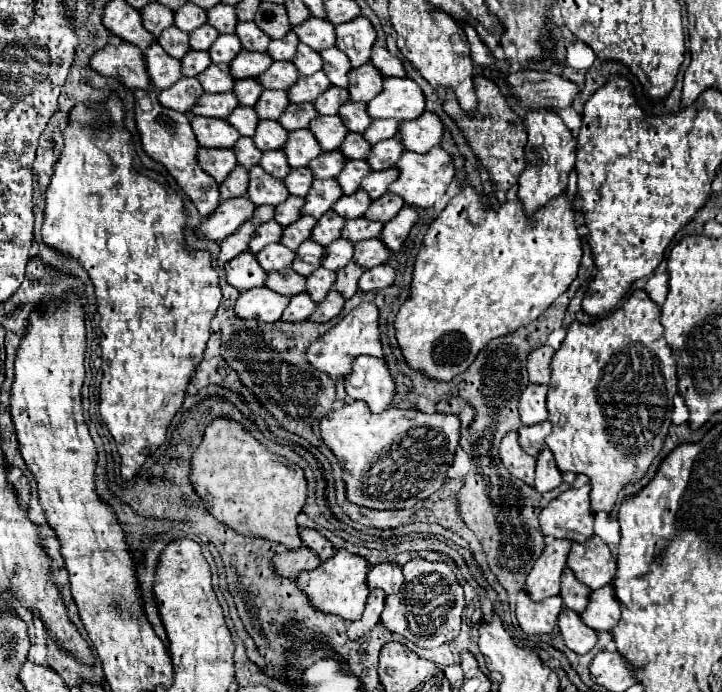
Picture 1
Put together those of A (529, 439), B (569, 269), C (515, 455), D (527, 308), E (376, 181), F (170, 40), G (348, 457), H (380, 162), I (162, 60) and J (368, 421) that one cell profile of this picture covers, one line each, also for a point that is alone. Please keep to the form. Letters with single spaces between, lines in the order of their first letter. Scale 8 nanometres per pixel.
A
B D
C
E
F
G J
H
I

